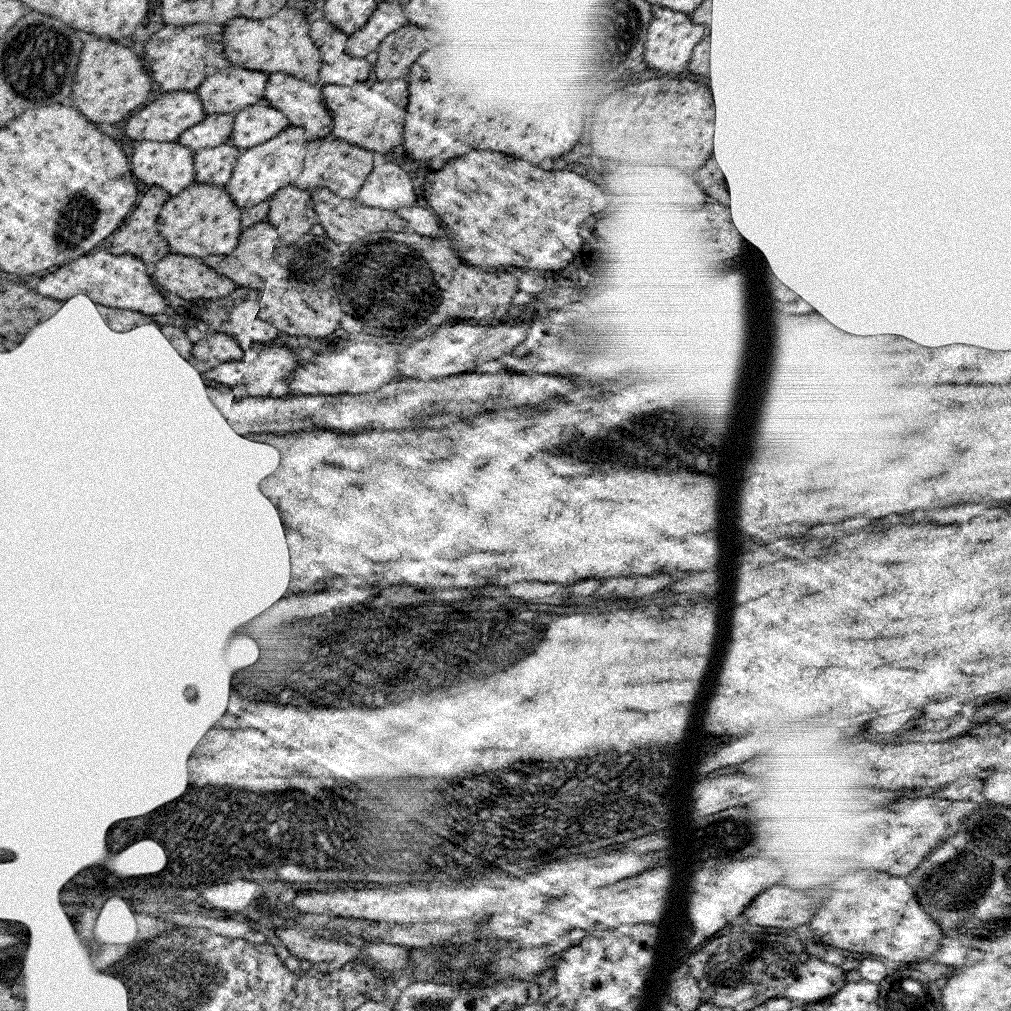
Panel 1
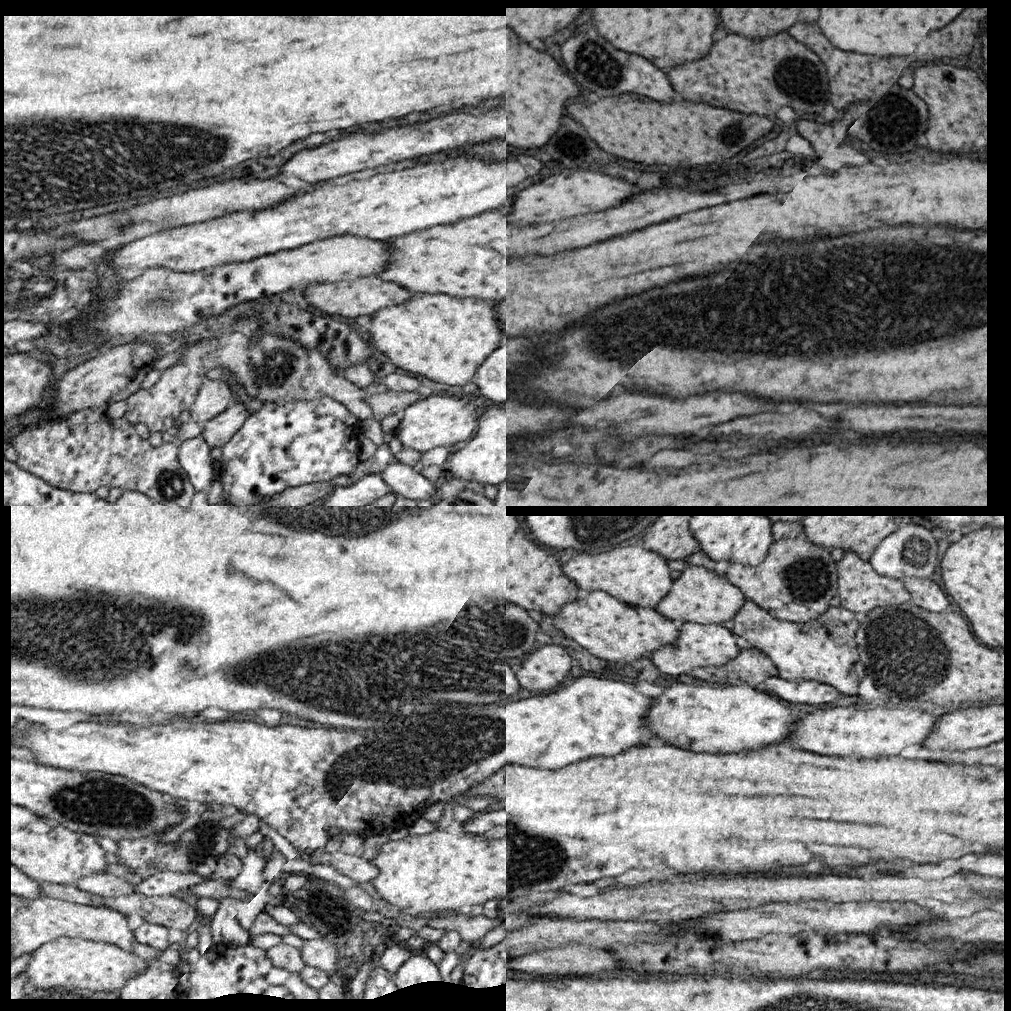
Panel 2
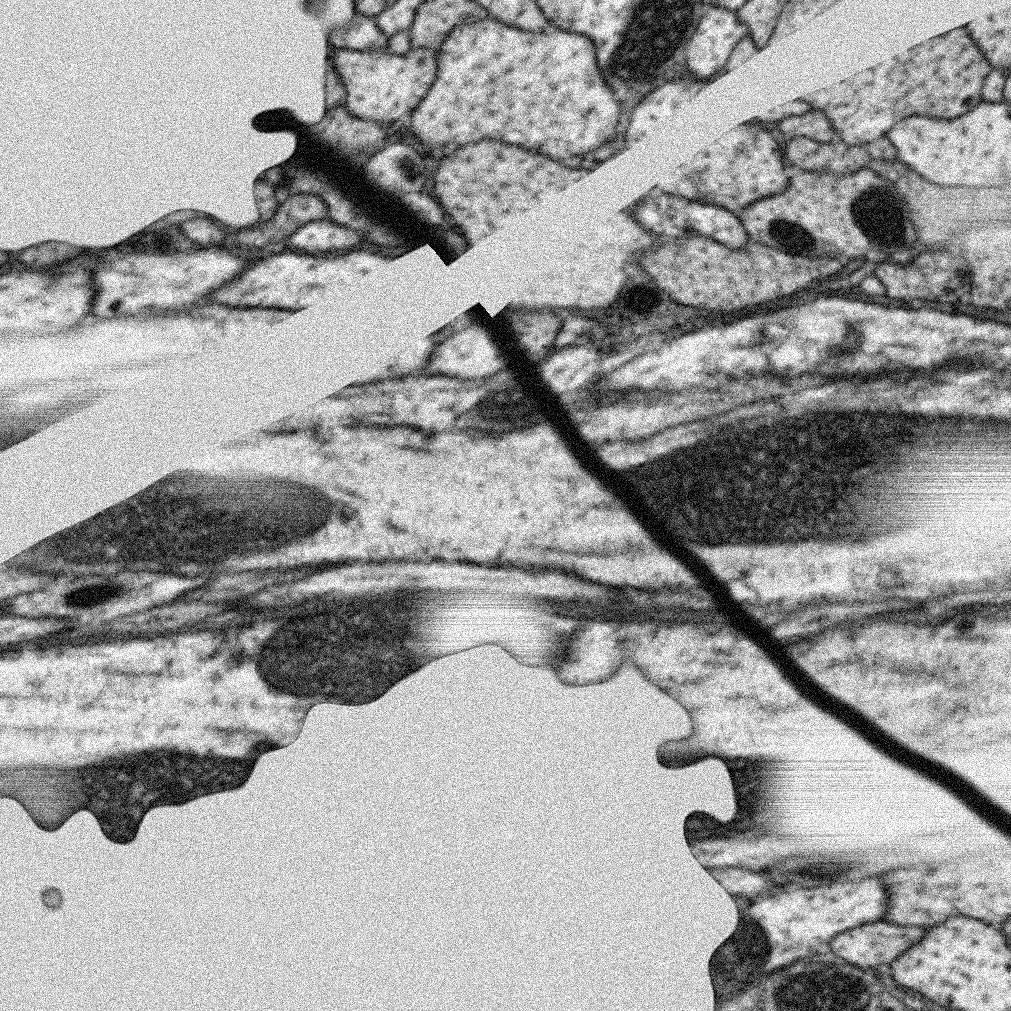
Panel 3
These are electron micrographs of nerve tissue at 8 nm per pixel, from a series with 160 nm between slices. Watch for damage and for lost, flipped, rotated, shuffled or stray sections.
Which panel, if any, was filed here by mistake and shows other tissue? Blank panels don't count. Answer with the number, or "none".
none

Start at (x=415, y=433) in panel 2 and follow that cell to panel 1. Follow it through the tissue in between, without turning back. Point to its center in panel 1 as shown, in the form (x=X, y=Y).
(x=988, y=988)

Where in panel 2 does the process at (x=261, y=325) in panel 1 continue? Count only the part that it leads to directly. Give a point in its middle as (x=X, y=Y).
(x=810, y=694)

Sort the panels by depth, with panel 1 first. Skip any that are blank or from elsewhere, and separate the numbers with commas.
1, 3, 2

